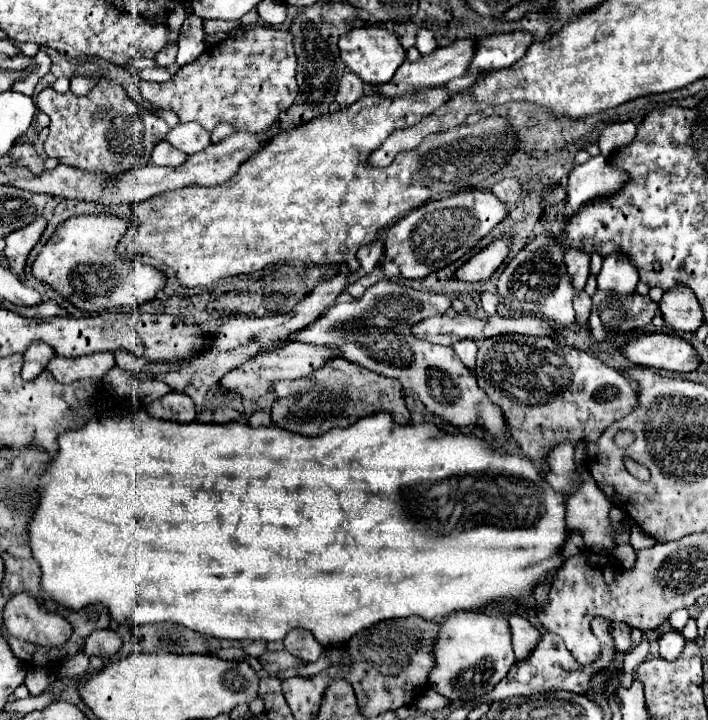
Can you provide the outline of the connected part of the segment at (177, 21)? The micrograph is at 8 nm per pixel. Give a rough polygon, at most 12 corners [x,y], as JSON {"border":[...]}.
{"border":[[183,6],[169,12],[170,30],[180,29],[187,11]]}

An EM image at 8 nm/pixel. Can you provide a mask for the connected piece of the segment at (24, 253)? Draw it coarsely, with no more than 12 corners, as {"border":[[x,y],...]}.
{"border":[[38,218],[6,236],[4,256],[24,278],[26,258],[38,244],[46,220]]}

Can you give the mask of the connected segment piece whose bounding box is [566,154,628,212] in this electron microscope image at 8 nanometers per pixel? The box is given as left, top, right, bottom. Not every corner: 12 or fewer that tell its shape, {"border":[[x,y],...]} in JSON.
{"border":[[606,156],[574,166],[568,176],[568,210],[614,196],[628,174]]}

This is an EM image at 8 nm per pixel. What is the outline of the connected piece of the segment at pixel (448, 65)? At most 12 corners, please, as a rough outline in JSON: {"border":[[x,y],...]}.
{"border":[[460,38],[416,62],[380,86],[394,98],[464,76],[476,38]]}

